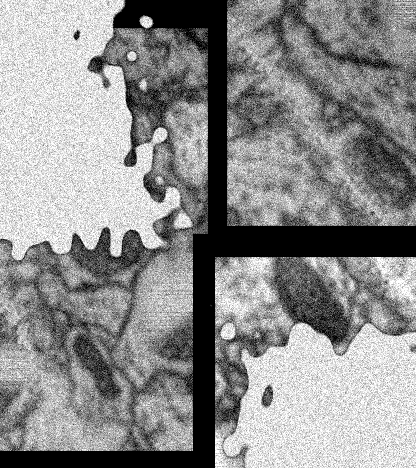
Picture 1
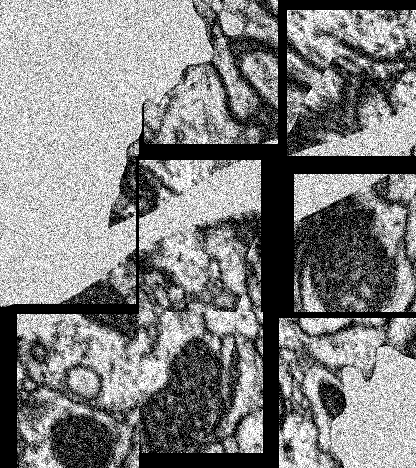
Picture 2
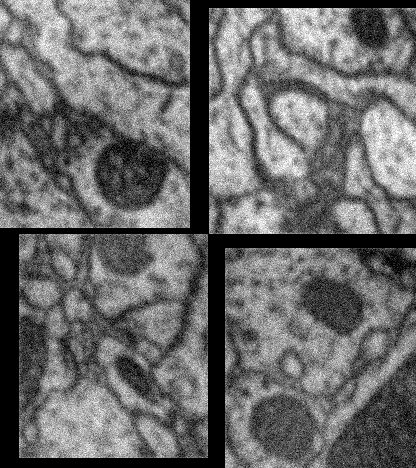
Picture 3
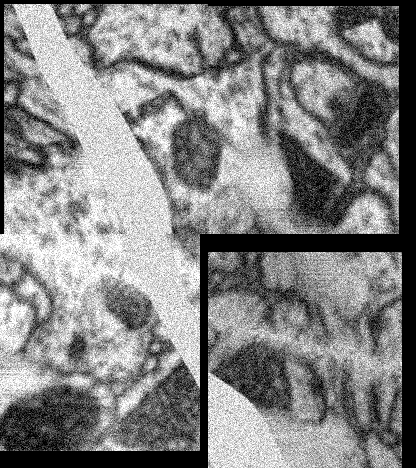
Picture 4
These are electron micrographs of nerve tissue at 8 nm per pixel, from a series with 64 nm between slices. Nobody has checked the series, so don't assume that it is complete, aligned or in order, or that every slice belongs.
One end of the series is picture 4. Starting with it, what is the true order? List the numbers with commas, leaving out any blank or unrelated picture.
4, 3, 2, 1

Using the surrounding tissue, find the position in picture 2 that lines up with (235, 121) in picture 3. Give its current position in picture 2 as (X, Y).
(207, 84)

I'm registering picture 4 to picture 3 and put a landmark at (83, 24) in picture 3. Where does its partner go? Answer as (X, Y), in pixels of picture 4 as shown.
(106, 40)

